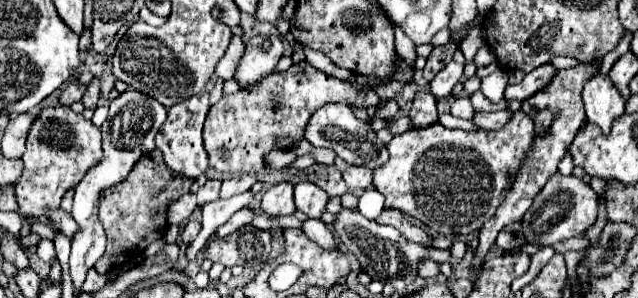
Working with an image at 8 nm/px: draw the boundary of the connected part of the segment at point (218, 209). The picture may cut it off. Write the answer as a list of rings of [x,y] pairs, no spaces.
[[[246,191],[242,195],[230,197],[230,199],[216,199],[212,203],[202,205],[202,231],[200,237],[208,239],[220,225],[224,225],[238,209],[248,207],[254,199],[252,191]]]

